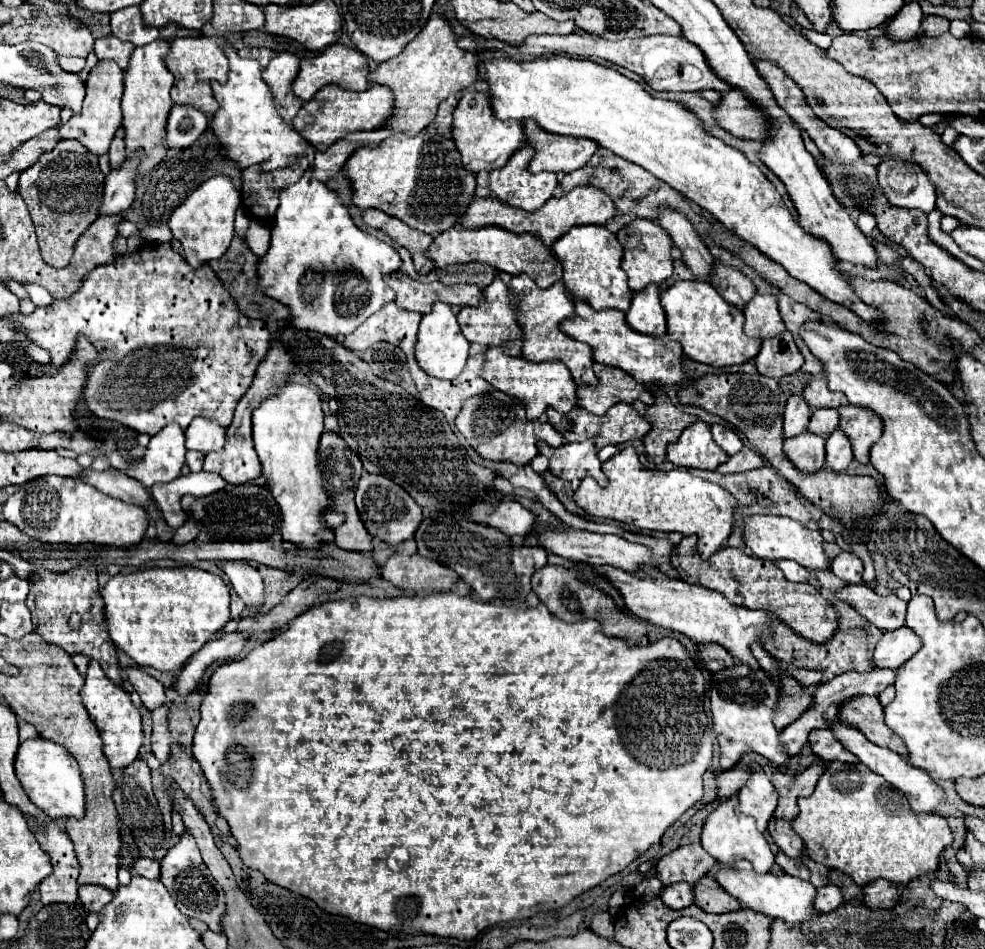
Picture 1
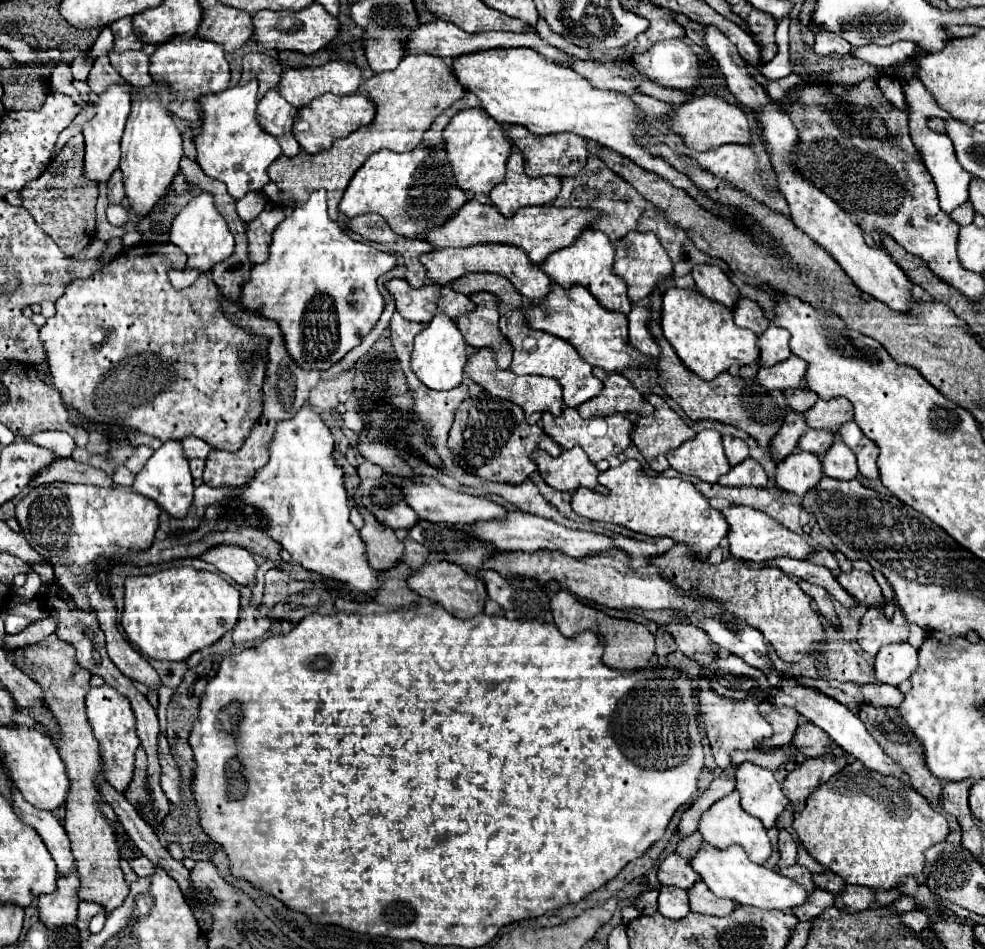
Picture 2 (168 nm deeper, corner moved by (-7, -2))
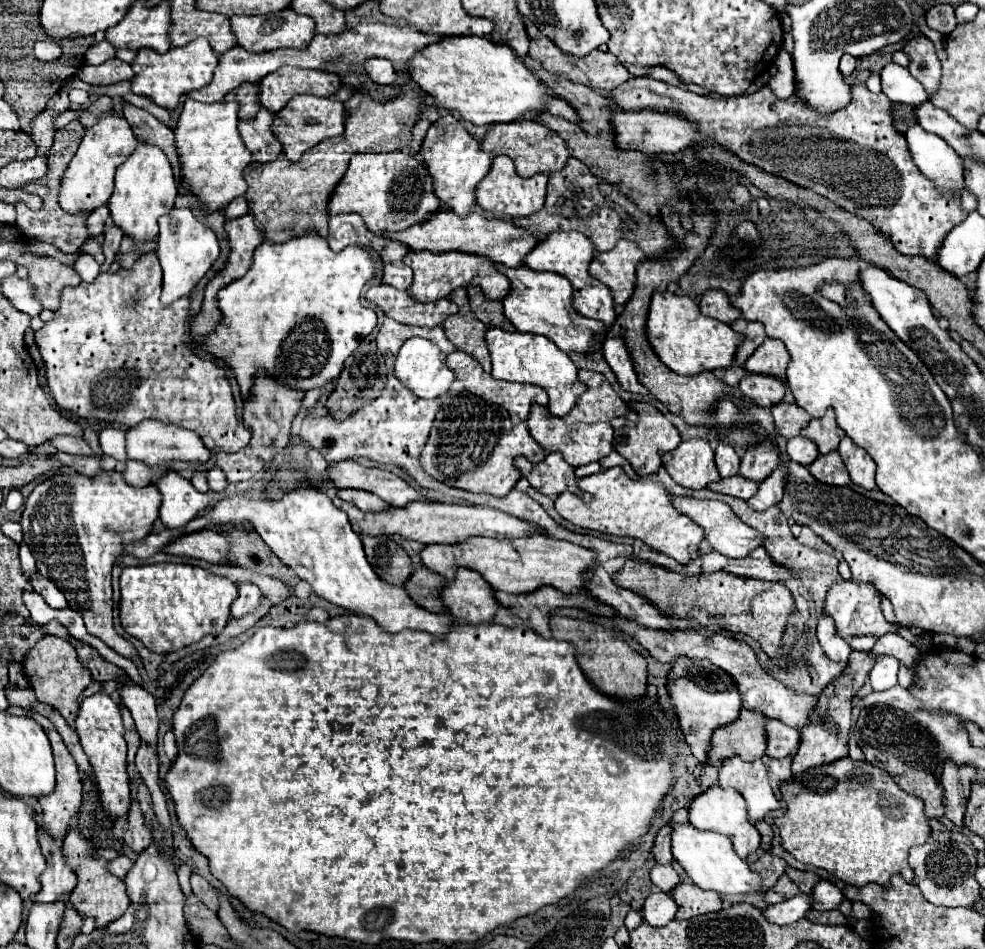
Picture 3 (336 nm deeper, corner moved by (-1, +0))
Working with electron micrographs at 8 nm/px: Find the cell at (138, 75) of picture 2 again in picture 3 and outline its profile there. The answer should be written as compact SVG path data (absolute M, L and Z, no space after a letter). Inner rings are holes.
M112 58L100 66L84 66L78 72L78 76L80 76L80 80L84 80L88 84L116 84L122 80L132 80L134 72L132 72L130 64L126 64L118 58Z

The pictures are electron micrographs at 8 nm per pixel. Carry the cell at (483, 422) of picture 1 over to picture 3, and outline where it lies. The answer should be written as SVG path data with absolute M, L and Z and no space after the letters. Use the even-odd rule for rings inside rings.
M462 392L440 406L430 438L422 450L422 466L432 478L448 486L506 496L520 480L520 470L514 466L516 456L526 456L530 462L538 464L544 460L546 452L530 438L524 424L512 424L502 406Z

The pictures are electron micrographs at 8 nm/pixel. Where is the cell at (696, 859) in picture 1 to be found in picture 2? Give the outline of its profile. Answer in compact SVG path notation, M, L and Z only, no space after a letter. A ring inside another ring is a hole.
M670 854L662 860L658 868L658 882L664 886L676 886L682 890L688 890L692 884L696 884L700 876L692 870L690 862L678 854Z

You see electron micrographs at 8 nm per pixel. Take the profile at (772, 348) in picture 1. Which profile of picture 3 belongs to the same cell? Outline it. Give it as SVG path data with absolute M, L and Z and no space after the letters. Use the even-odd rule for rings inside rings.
M748 374L740 380L738 388L746 398L754 400L756 406L774 406L784 398L786 382L770 374Z

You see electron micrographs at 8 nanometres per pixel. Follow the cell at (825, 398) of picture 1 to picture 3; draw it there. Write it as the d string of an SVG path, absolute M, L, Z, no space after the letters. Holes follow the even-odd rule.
M828 410L822 418L810 420L810 424L800 434L814 440L820 454L828 454L830 450L836 450L840 438L844 436L842 428L836 424L834 410Z

